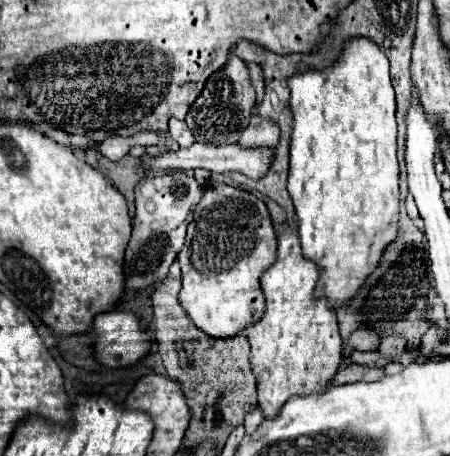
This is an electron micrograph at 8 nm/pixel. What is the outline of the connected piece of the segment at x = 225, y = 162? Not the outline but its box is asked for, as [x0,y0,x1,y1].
[143,144,273,178]

